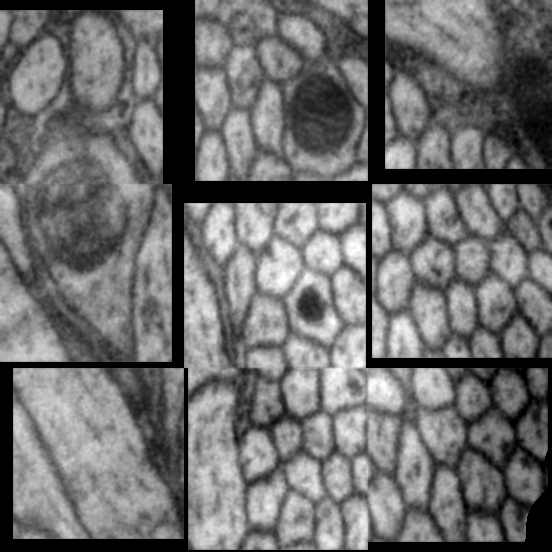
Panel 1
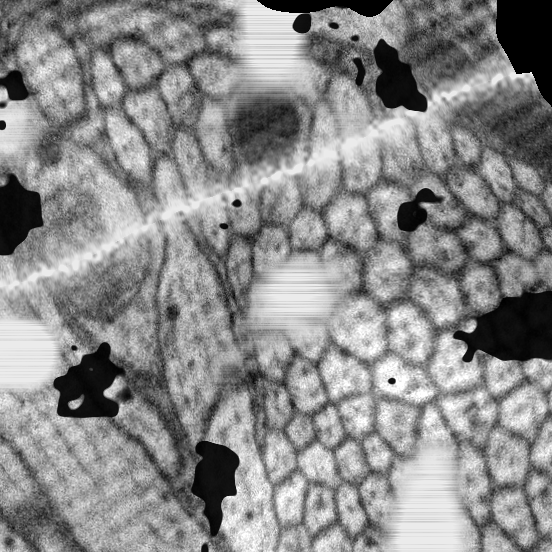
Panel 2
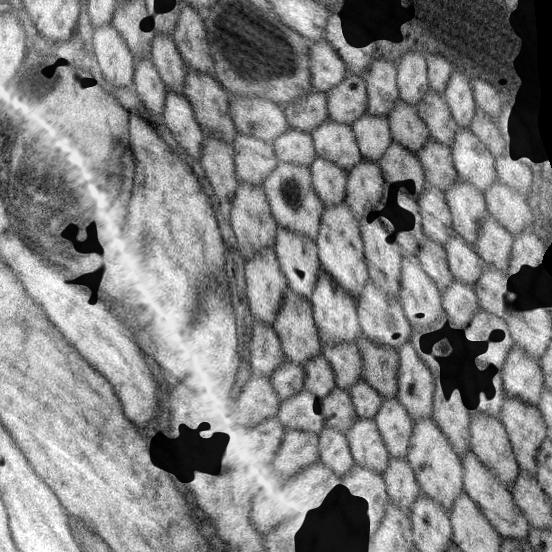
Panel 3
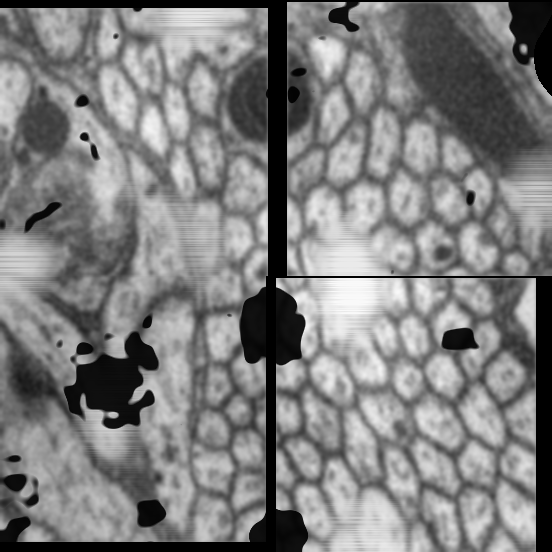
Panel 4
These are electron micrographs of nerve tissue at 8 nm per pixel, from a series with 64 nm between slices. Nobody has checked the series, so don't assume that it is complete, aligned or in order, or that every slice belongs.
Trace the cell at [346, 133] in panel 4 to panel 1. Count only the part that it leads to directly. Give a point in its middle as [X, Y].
[397, 161]

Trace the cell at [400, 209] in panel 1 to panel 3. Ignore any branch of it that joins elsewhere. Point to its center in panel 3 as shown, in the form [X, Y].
[372, 130]

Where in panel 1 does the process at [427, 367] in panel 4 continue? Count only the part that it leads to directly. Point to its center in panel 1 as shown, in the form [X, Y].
[507, 389]

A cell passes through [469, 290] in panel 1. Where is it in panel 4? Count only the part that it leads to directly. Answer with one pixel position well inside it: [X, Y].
[394, 299]

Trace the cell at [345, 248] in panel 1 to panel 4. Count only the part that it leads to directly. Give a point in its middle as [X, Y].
[322, 210]

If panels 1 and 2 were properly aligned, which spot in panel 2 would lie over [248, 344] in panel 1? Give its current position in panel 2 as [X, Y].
[255, 337]

